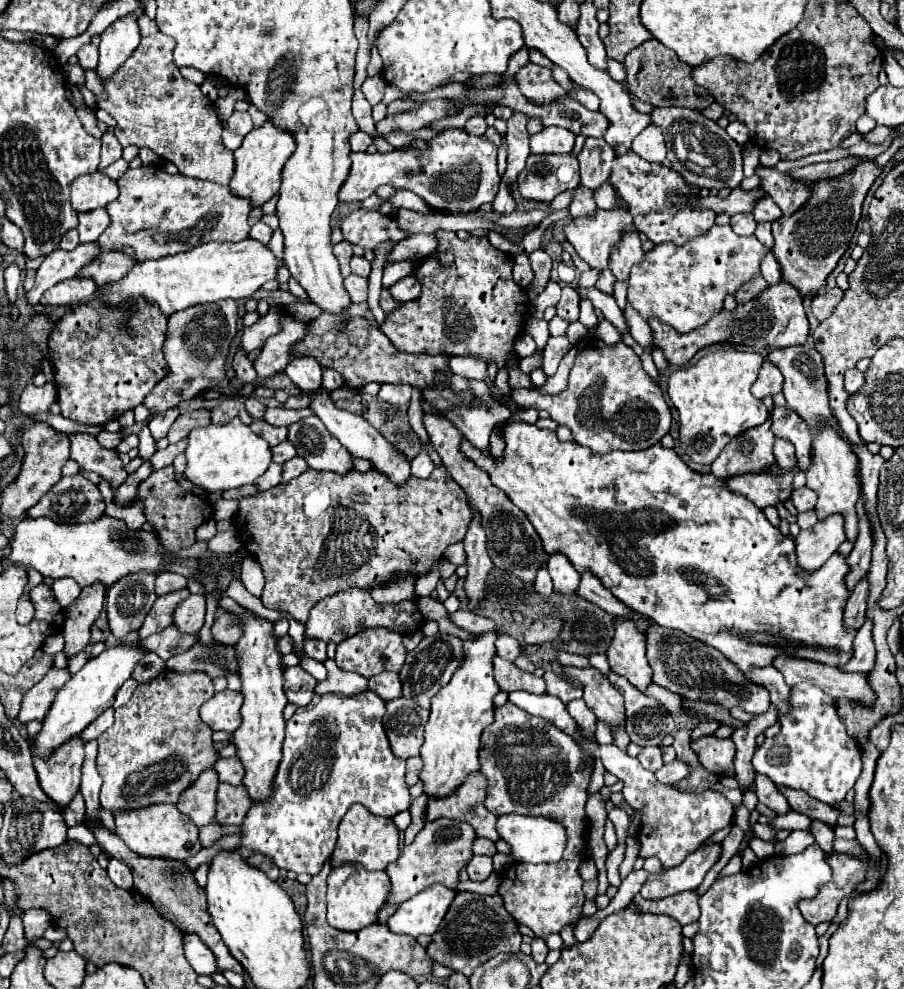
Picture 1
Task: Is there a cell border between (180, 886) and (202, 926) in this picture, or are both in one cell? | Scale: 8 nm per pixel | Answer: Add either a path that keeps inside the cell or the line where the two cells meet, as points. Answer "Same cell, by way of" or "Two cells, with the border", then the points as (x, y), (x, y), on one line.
Same cell, by way of (183, 915)

